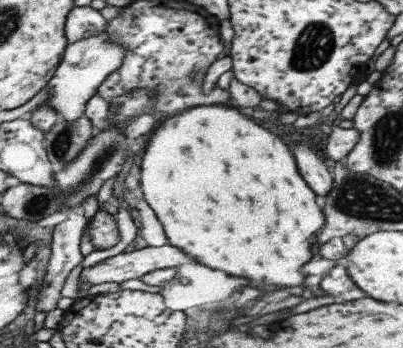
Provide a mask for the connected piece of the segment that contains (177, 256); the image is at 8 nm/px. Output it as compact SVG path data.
M164 244L160 247L148 246L144 249L124 252L106 258L79 272L79 280L89 286L102 282L124 282L130 278L140 278L143 274L162 268L172 268L180 264L194 262L192 257L182 254L182 250Z

